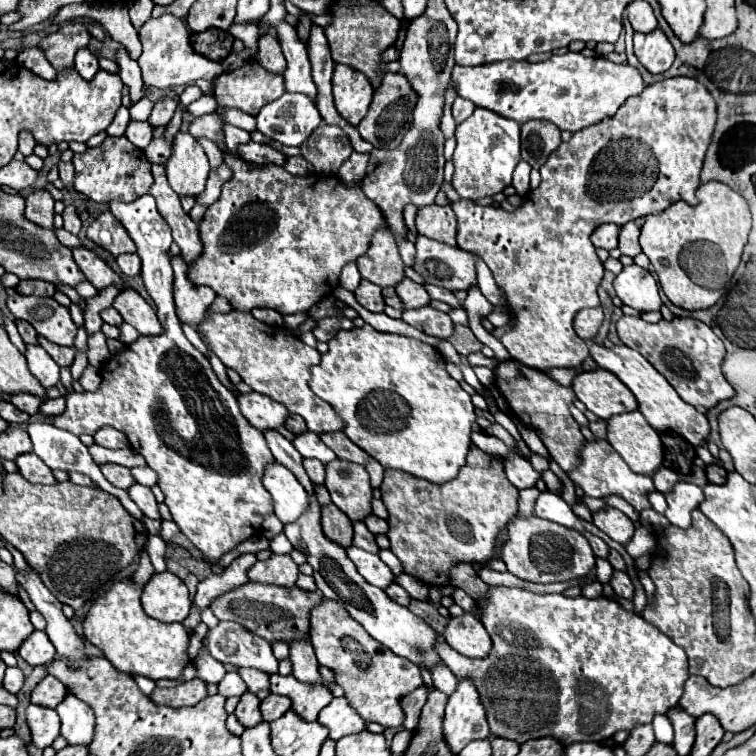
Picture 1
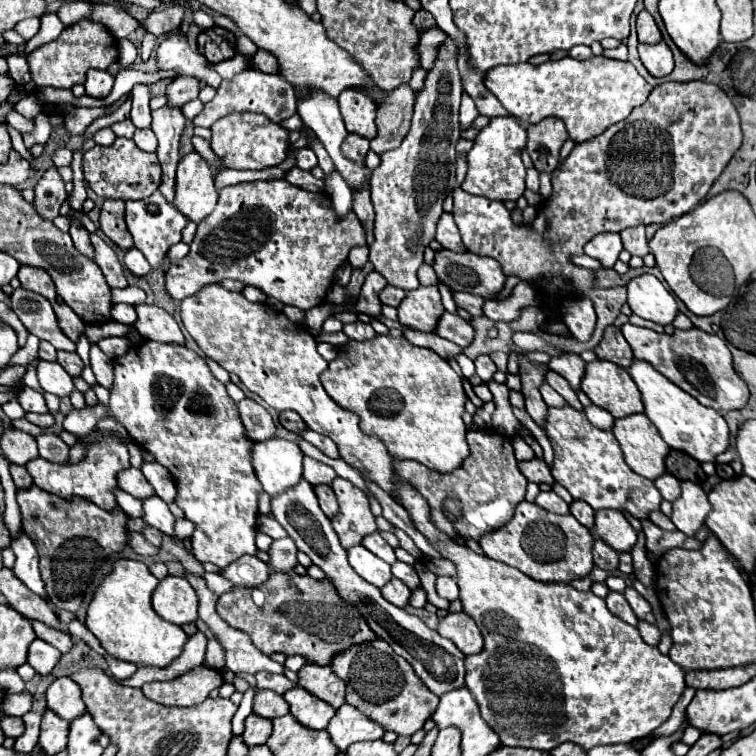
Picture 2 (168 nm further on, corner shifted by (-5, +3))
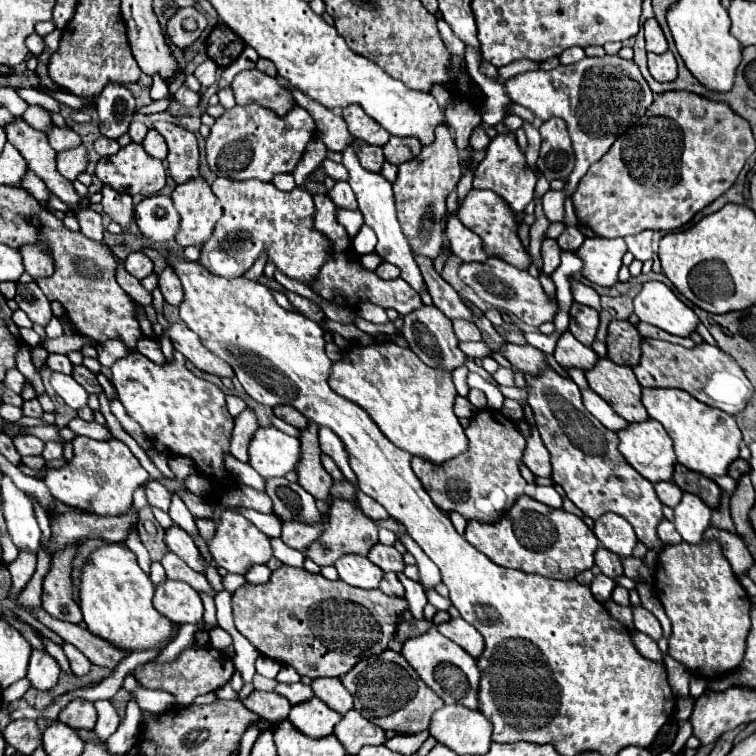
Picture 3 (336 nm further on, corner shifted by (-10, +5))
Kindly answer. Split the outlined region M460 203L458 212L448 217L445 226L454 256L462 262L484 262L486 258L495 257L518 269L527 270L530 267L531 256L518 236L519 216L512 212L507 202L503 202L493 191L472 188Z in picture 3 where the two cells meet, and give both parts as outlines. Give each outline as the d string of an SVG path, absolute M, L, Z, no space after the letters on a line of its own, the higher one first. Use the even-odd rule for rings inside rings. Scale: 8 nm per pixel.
M472 188L460 203L458 212L455 215L465 227L468 227L470 231L478 235L488 258L502 259L502 261L518 267L518 269L527 270L530 267L531 256L524 249L524 245L522 245L522 241L520 241L518 236L517 222L519 221L519 216L517 213L512 212L507 202L503 202L500 196L493 191Z
M451 214L446 222L445 234L450 241L450 249L454 256L462 262L484 262L488 255L481 245L476 233L465 227L456 215Z

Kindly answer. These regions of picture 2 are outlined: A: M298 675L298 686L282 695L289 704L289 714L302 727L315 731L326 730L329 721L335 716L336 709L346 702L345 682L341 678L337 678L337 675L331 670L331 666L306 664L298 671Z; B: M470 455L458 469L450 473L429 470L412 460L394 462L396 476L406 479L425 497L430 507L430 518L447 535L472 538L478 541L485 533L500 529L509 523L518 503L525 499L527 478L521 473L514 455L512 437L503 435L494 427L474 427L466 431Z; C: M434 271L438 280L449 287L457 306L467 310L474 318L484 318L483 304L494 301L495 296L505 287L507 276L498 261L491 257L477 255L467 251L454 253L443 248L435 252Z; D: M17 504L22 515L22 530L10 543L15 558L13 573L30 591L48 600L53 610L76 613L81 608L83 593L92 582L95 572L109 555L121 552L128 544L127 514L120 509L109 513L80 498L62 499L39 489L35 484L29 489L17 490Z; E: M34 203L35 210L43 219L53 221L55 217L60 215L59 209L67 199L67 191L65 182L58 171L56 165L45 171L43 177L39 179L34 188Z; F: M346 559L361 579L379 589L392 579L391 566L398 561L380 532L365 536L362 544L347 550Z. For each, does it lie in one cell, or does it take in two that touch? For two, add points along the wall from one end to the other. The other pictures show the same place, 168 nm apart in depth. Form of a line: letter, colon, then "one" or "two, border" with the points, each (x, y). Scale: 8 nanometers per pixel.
A: two, border (298, 686), (321, 698), (335, 709)
B: one
C: two, border (453, 291), (471, 292), (487, 300)
D: two, border (22, 529), (36, 548), (39, 560), (39, 574), (48, 599)
E: one
F: two, border (362, 543), (377, 557), (391, 565)

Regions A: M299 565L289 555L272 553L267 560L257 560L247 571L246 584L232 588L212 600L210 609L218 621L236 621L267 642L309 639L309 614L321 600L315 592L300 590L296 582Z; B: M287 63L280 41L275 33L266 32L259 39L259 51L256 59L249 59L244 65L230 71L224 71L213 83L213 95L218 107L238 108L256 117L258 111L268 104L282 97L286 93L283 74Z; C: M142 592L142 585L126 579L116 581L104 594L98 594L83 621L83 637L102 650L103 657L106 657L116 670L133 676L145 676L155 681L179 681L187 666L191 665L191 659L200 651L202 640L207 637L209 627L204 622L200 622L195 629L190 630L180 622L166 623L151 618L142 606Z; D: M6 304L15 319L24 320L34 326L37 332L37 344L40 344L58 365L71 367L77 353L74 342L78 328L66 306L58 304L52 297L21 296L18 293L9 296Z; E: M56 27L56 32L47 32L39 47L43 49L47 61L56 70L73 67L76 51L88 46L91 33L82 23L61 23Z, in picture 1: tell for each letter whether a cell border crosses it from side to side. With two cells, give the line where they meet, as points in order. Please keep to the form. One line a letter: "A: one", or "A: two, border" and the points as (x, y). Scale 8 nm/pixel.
A: two, border (249, 581), (261, 584), (282, 585), (285, 588), (295, 585)
B: two, border (254, 59), (273, 73), (280, 73), (282, 75)
C: two, border (190, 630), (188, 644), (188, 657), (190, 659)
D: two, border (37, 335), (40, 334), (57, 344), (73, 347)
E: one

